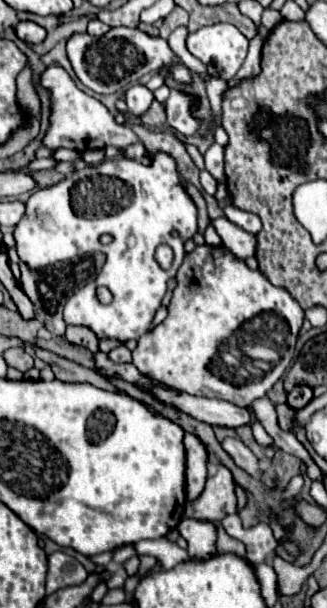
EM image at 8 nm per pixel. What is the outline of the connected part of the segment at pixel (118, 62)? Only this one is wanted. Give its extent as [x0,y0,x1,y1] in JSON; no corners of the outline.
[68,27,192,93]

